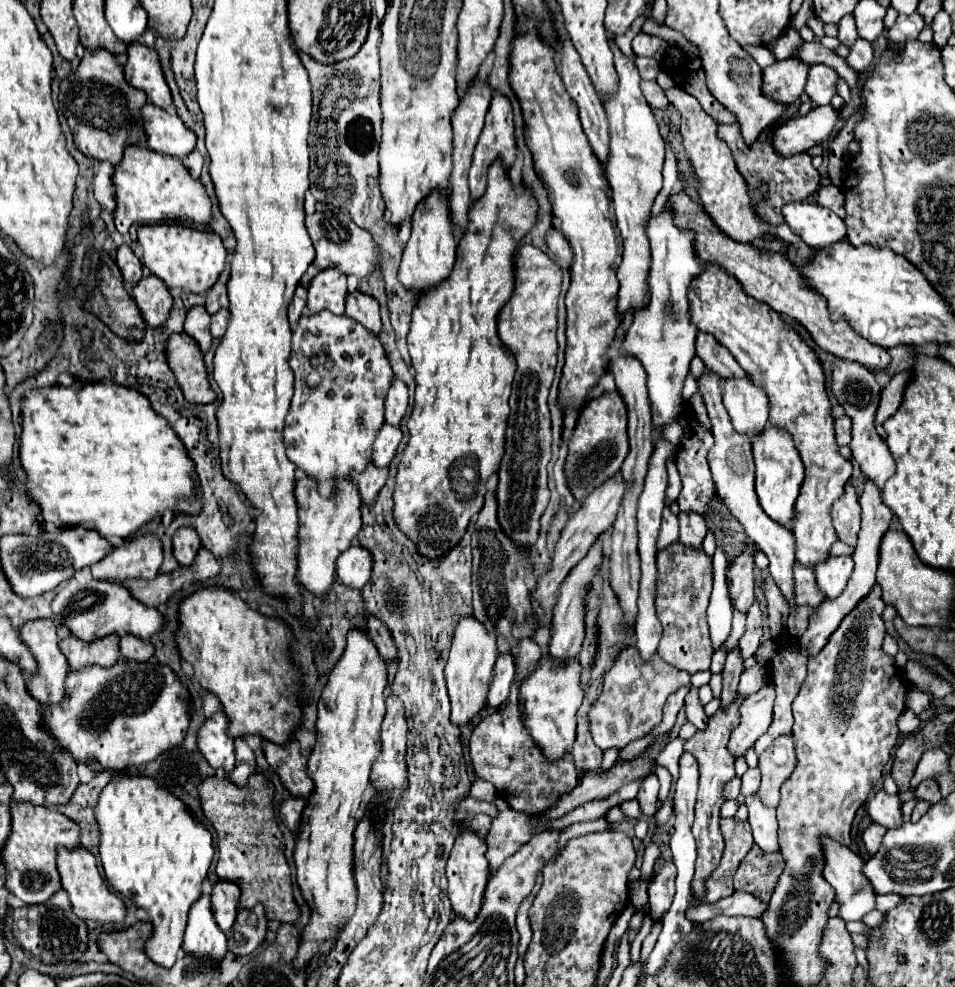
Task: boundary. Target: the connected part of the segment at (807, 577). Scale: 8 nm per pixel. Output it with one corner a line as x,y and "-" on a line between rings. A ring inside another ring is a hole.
795,564
795,598
799,606
811,606
817,608
823,600
825,594
817,586
817,578
813,568
805,568
801,564

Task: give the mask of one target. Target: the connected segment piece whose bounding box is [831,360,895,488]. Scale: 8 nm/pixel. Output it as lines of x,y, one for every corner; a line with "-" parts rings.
839,360
837,366
833,368
831,388
833,388
833,394
839,400
839,404
845,408
847,416
853,420
853,440
849,444
851,452
853,452
853,460
861,466
865,480
871,480
877,488
883,488
887,478
893,476
893,472
895,472
895,460
893,460
893,454
889,456
887,444
881,440
881,436
875,432
875,426
873,426
873,416
877,410
877,396
881,392
881,386
877,384
875,374
859,362

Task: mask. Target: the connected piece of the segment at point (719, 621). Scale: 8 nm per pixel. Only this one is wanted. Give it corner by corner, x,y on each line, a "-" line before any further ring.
717,548
713,556
713,594
707,608
709,632
715,650
731,634
731,600
725,584
725,572
727,572
727,554
723,548

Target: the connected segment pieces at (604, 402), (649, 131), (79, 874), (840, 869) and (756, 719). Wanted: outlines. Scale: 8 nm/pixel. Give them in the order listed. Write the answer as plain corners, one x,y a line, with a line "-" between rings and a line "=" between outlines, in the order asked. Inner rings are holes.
619,390
603,392
599,398
587,402
579,412
577,426
569,440
569,454
565,462
565,472
569,478
569,488
573,496
581,502
587,498
599,484
609,476
615,476
621,470
621,464
629,452
627,442
627,404
=
615,36
609,40
615,52
615,68
619,76
619,86
615,94
611,94
603,108
609,120
609,158
605,164
607,180
611,184
611,200
617,216
617,228
621,232
623,242
622,262
619,266
619,314
633,304
633,310
645,304
647,296
647,270
649,270
649,240
645,236
647,216
651,212
653,200
661,190
661,168
665,158
665,140
659,132
659,124
641,92
641,76
635,66
635,60
625,56
=
79,846
77,850
65,850
61,848
59,852
59,874
61,874
61,886
69,894
69,900
73,904
73,912
83,918
83,920
95,920
95,922
113,922
121,924
127,916
127,908
123,900
107,886
105,878
97,870
97,860
95,856
=
825,840
825,880
835,888
837,902
839,902
839,918
845,922
851,920
863,920
865,914
869,914
875,908
877,892
873,892
871,882
863,874
863,858
857,856
851,848
843,844
833,844
833,840
=
765,684
759,692
751,694
741,704
741,724
733,730
729,740
729,750
739,758
745,756
745,750
755,744
755,740
771,726
773,722
773,702
775,688

